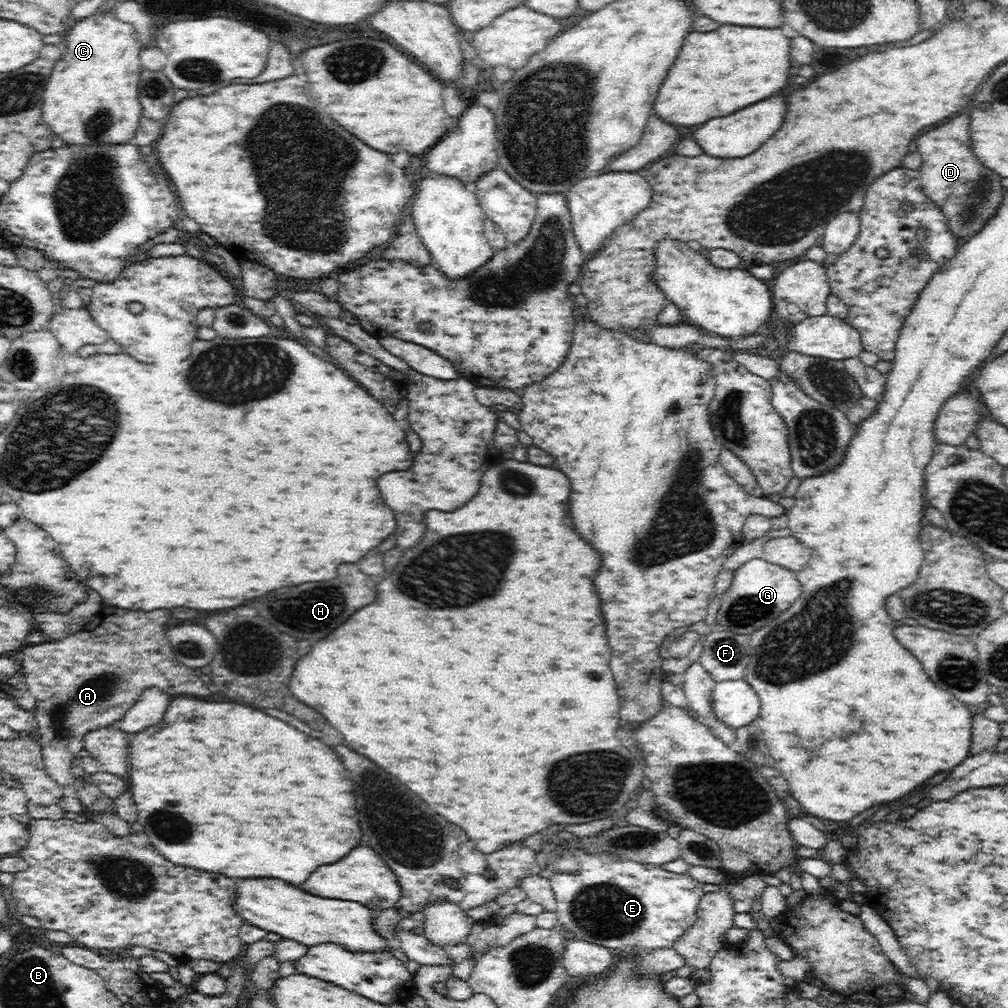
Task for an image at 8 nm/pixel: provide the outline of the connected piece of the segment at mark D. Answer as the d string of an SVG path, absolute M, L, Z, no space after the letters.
M962 114L944 126L924 132L918 138L918 152L923 158L919 168L920 185L924 194L946 215L948 229L954 236L968 240L973 237L1000 209L1005 190L1001 176L992 170L986 170L978 158L972 154L970 134L970 116Z

